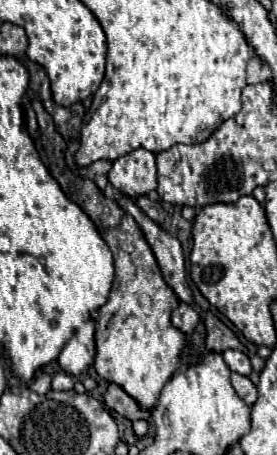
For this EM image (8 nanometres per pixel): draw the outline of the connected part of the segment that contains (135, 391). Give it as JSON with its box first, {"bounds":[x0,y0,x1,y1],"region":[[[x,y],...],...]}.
{"bounds":[37,111,187,411],"region":[[[37,111],[37,121],[47,165],[53,165],[57,183],[61,185],[63,193],[89,215],[115,259],[113,287],[107,303],[99,309],[93,367],[99,377],[121,385],[121,389],[125,389],[125,393],[129,393],[137,401],[137,405],[141,405],[141,409],[151,411],[157,405],[163,385],[175,373],[181,353],[187,347],[185,335],[179,329],[171,327],[171,313],[179,305],[179,299],[163,281],[155,255],[135,219],[125,213],[115,201],[107,199],[93,181],[81,179],[65,167],[65,155],[61,149],[65,147],[65,141],[55,131],[51,115],[47,111]]]}

